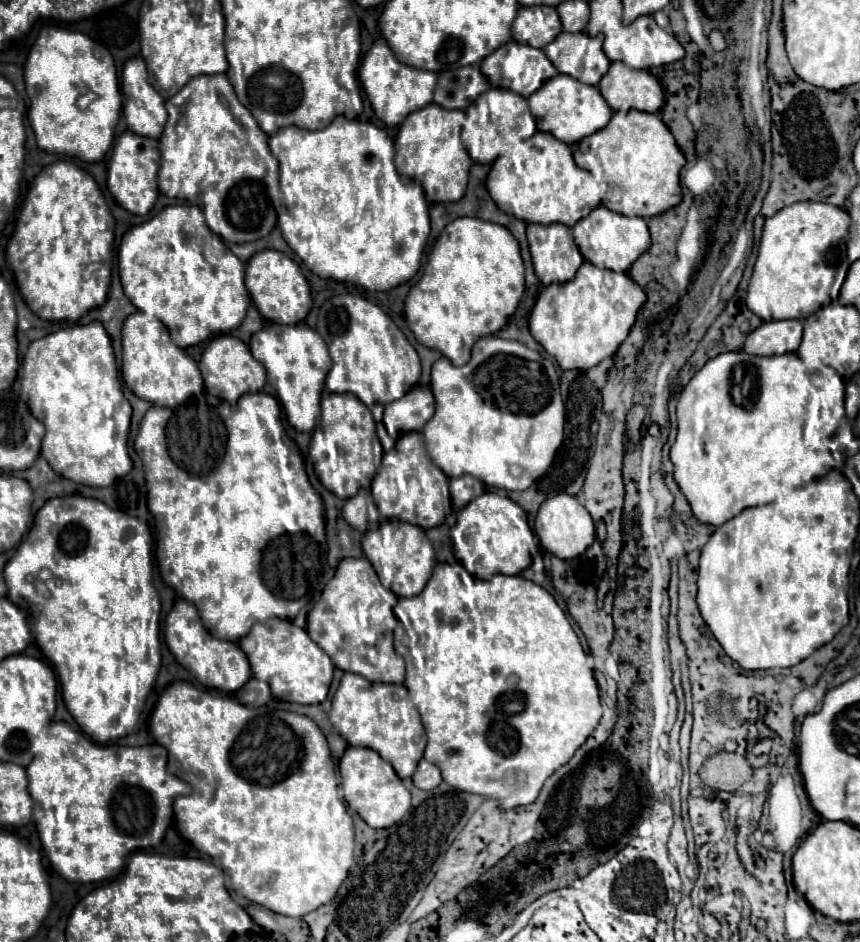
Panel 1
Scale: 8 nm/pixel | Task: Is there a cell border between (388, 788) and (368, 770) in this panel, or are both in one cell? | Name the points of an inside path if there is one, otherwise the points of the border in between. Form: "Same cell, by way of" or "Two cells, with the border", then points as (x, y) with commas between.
Same cell, by way of (380, 792)

